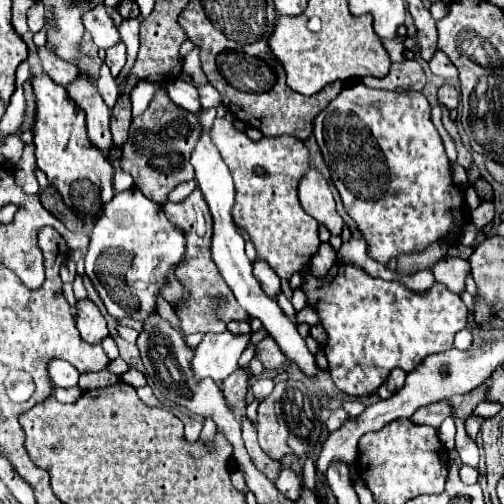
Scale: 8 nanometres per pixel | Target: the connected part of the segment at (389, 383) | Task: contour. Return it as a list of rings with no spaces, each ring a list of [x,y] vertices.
[[[394,368],[392,372],[390,372],[390,376],[386,378],[386,382],[378,388],[378,396],[384,400],[384,398],[390,398],[398,388],[402,388],[402,384],[404,384],[404,380],[406,380],[406,372],[402,372],[400,368]]]

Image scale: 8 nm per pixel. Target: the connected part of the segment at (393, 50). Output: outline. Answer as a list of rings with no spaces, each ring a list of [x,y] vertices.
[[[384,40],[384,48],[388,50],[392,62],[402,62],[404,58],[404,44],[400,40]]]

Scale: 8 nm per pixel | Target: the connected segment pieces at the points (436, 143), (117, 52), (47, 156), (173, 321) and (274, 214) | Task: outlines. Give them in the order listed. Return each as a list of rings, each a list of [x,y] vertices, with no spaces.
[[[364,84],[348,86],[314,118],[312,126],[344,210],[366,240],[370,258],[386,264],[400,254],[422,252],[438,240],[460,240],[464,226],[470,222],[470,210],[464,188],[452,180],[450,160],[444,152],[442,138],[430,120],[430,104],[422,92],[398,94],[370,90]]]
[[[116,44],[116,46],[108,48],[104,62],[106,62],[106,66],[110,68],[112,76],[118,78],[120,70],[122,70],[124,64],[126,64],[126,46],[124,46],[124,44]]]
[[[34,76],[36,92],[36,122],[34,122],[34,144],[38,168],[48,176],[50,184],[60,192],[64,204],[74,210],[82,222],[96,222],[102,216],[104,204],[112,200],[114,168],[106,154],[98,150],[86,134],[86,120],[82,108],[78,108],[66,88],[54,84],[50,76]]]
[[[162,300],[162,304],[158,304],[158,314],[166,320],[166,322],[170,322],[170,326],[172,328],[176,328],[176,330],[180,330],[180,322],[178,322],[178,316],[176,316],[176,312],[174,312],[174,308],[166,302],[166,300]]]
[[[224,118],[214,120],[210,136],[236,184],[236,226],[248,232],[258,258],[280,278],[290,280],[294,272],[308,266],[320,246],[318,224],[314,224],[314,218],[306,216],[298,202],[298,182],[310,170],[310,154],[306,146],[292,136],[262,138],[254,142]]]

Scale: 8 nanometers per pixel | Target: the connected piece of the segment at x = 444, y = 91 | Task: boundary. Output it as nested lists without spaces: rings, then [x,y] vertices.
[[[444,84],[438,88],[438,102],[446,106],[448,110],[454,110],[458,106],[458,92],[452,84]]]

